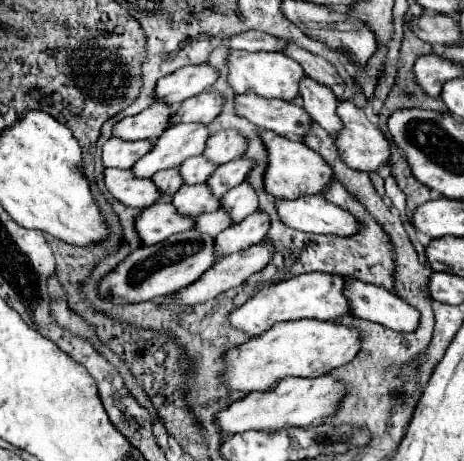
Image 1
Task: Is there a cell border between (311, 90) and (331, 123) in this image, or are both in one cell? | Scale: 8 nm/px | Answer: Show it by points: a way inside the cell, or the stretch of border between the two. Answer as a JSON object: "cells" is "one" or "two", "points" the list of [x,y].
{"cells":"one","points":[[327,103]]}

